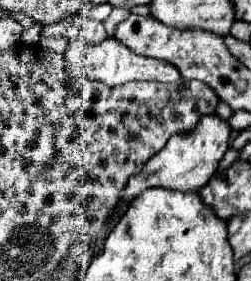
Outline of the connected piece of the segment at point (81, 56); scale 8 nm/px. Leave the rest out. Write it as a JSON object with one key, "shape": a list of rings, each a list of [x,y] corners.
{"shape":[[[108,37],[98,45],[88,45],[88,41],[68,41],[66,47],[66,69],[74,77],[102,81],[110,87],[124,85],[128,81],[162,81],[172,83],[180,81],[180,71],[174,65],[168,65],[168,61],[156,61],[154,57],[138,57],[138,53],[132,53],[128,47],[122,45],[122,41]]]}

